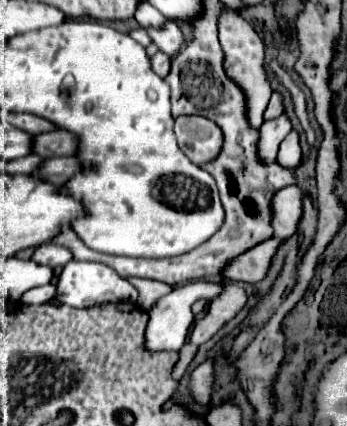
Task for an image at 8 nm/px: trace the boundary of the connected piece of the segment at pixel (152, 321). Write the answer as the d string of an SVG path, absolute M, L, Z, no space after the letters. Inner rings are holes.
M192 282L192 284L184 284L184 286L176 286L172 288L170 294L162 296L160 300L156 300L152 304L152 308L148 310L148 326L144 332L144 346L148 350L180 350L186 342L188 336L188 328L190 328L190 306L198 300L198 298L206 298L212 300L216 294L220 294L222 286L220 284L212 284L212 282Z

